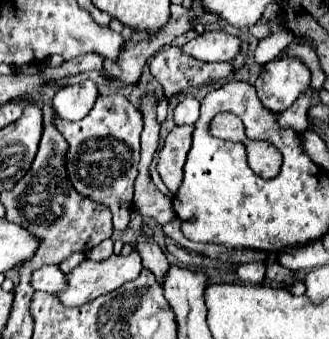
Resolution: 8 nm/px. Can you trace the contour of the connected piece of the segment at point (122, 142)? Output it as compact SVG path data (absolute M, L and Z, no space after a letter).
M101 93L87 117L75 123L55 119L55 127L59 127L59 133L69 143L67 177L71 179L71 185L83 197L107 205L113 213L113 227L123 231L131 215L143 115L121 93Z

